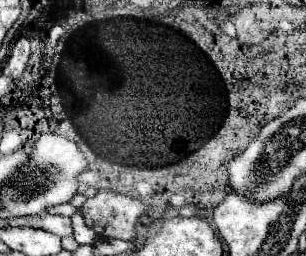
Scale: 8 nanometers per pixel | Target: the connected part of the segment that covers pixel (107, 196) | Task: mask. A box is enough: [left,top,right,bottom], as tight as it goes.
[81,190,147,240]

